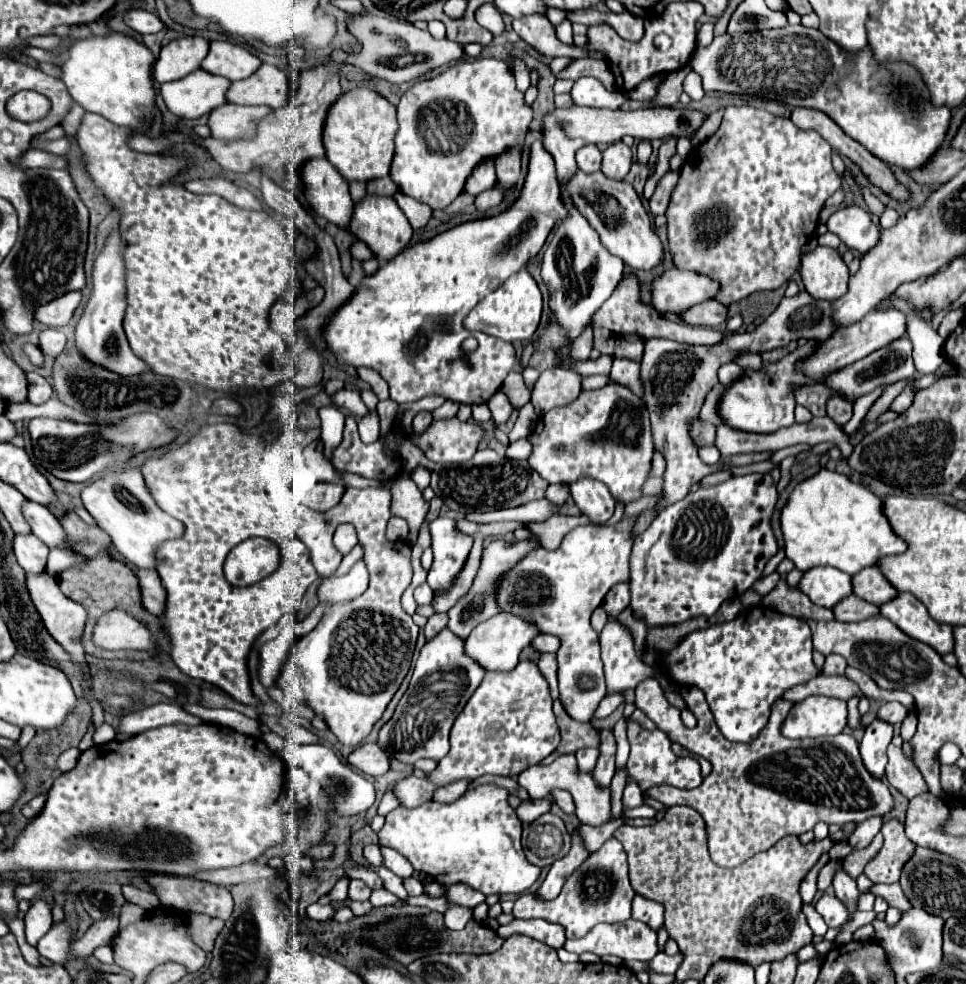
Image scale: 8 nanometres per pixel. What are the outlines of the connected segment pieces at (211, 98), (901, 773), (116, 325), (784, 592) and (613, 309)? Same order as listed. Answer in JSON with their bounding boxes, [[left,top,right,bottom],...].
[[161,69,231,119],[887,743,927,799],[75,229,151,375],[763,581,833,619],[593,277,725,345]]

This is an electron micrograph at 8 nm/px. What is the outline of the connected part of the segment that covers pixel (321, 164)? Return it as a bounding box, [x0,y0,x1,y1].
[297,157,353,227]

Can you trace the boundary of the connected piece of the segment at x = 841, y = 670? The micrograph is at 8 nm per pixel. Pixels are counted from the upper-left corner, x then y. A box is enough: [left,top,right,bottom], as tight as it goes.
[823,655,845,675]

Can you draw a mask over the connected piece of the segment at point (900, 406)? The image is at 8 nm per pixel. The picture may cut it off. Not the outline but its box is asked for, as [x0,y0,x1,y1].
[891,383,913,415]

